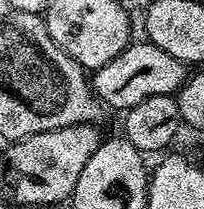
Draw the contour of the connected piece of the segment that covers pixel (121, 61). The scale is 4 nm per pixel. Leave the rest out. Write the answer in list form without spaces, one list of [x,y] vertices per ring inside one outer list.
[[[148,40],[134,41],[115,60],[103,64],[103,68],[92,71],[91,85],[98,102],[106,107],[114,106],[118,112],[131,109],[135,104],[147,100],[147,96],[176,95],[187,77],[186,63],[175,60],[168,52],[163,52]]]

